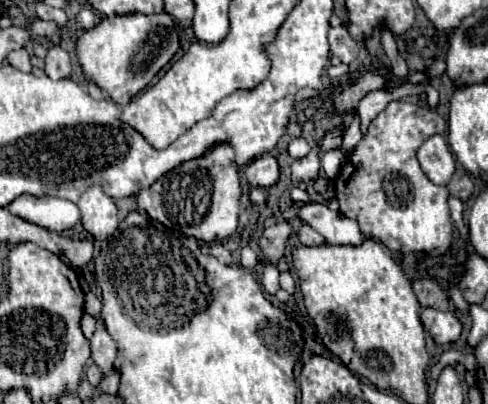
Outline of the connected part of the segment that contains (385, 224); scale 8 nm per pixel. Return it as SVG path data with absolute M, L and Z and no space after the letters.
M390 102L376 120L370 122L368 134L360 140L358 148L348 156L348 162L342 166L338 178L336 178L336 196L340 204L340 212L360 224L360 230L378 242L382 242L392 252L418 252L418 254L430 254L440 256L444 254L454 240L454 224L450 218L448 198L456 196L460 200L468 200L472 196L472 180L468 172L454 174L452 180L446 186L438 186L428 180L428 176L422 172L416 150L434 134L446 132L446 120L432 112L430 108L424 108L420 104L408 104L408 102Z

